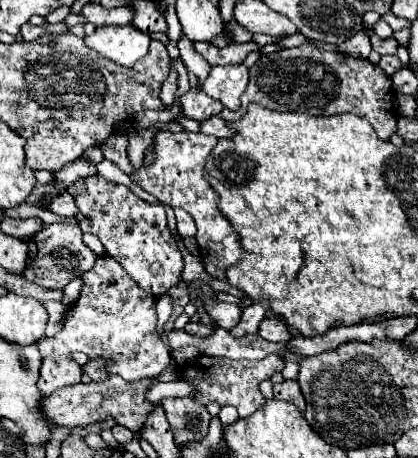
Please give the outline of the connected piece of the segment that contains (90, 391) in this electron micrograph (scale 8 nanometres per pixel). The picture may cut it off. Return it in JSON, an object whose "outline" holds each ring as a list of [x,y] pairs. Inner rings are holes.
{"outline":[[[108,377],[104,381],[76,383],[72,387],[58,389],[50,397],[44,397],[42,407],[54,425],[64,425],[64,427],[72,429],[72,427],[92,425],[92,423],[98,423],[104,419],[114,419],[116,423],[128,427],[140,439],[140,429],[144,429],[144,417],[148,417],[148,413],[152,413],[152,409],[156,407],[156,403],[150,403],[146,399],[146,393],[154,383],[158,383],[154,377],[144,379],[144,381],[134,381],[134,383],[128,383],[122,377]]]}

